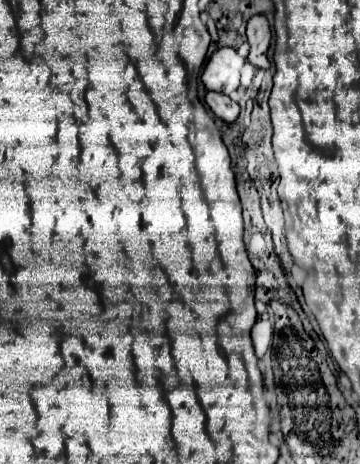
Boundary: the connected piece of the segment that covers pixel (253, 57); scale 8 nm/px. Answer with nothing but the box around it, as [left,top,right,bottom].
[248,16,270,70]

